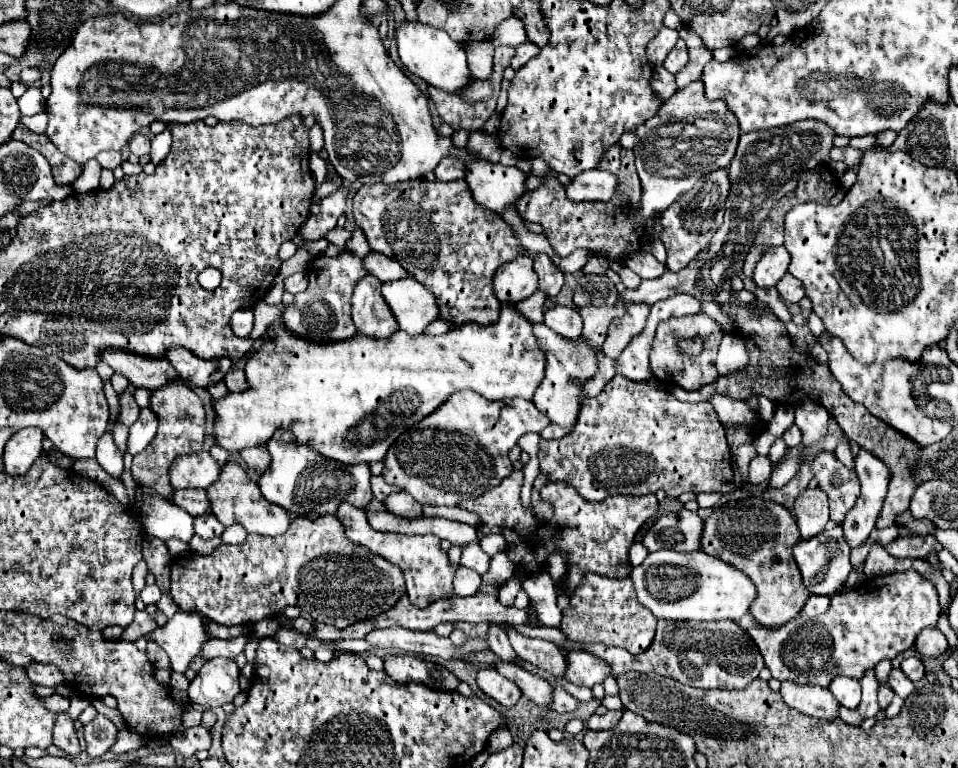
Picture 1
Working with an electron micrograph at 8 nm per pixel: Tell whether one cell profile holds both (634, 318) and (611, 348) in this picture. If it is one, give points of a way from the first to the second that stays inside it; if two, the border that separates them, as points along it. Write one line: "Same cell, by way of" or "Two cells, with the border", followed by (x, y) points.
Same cell, by way of (627, 329)

